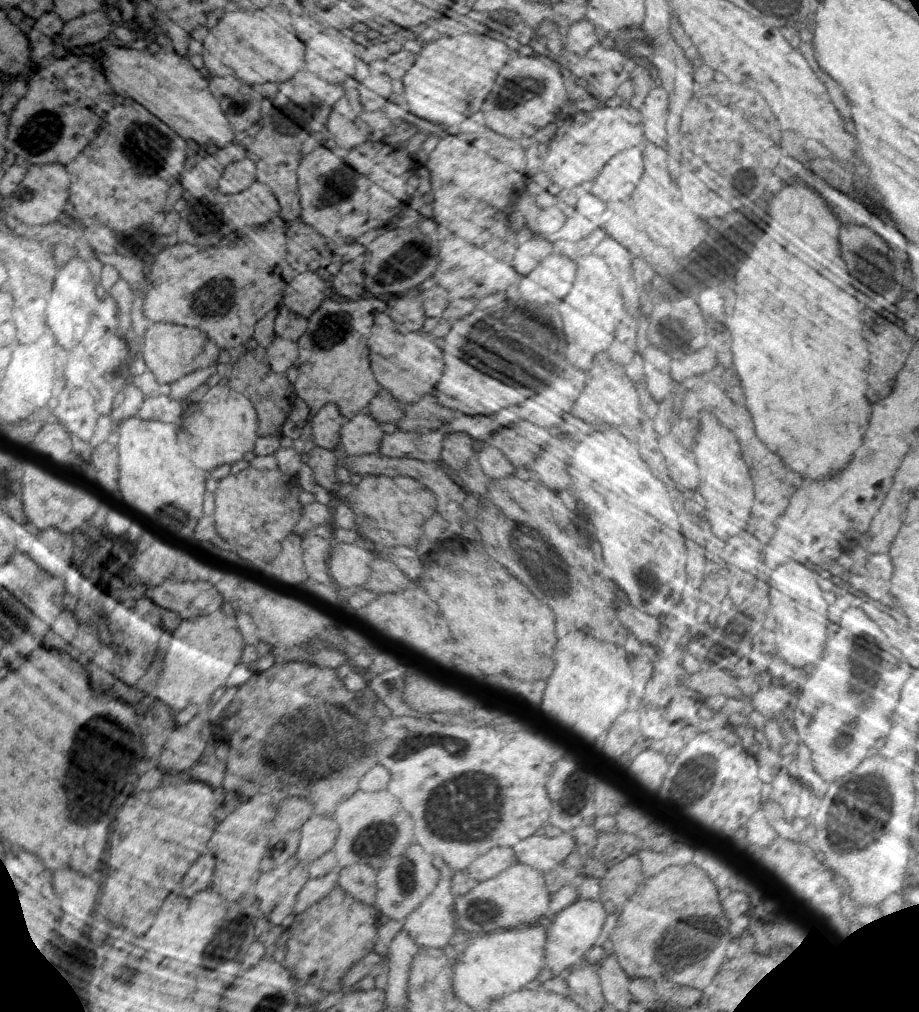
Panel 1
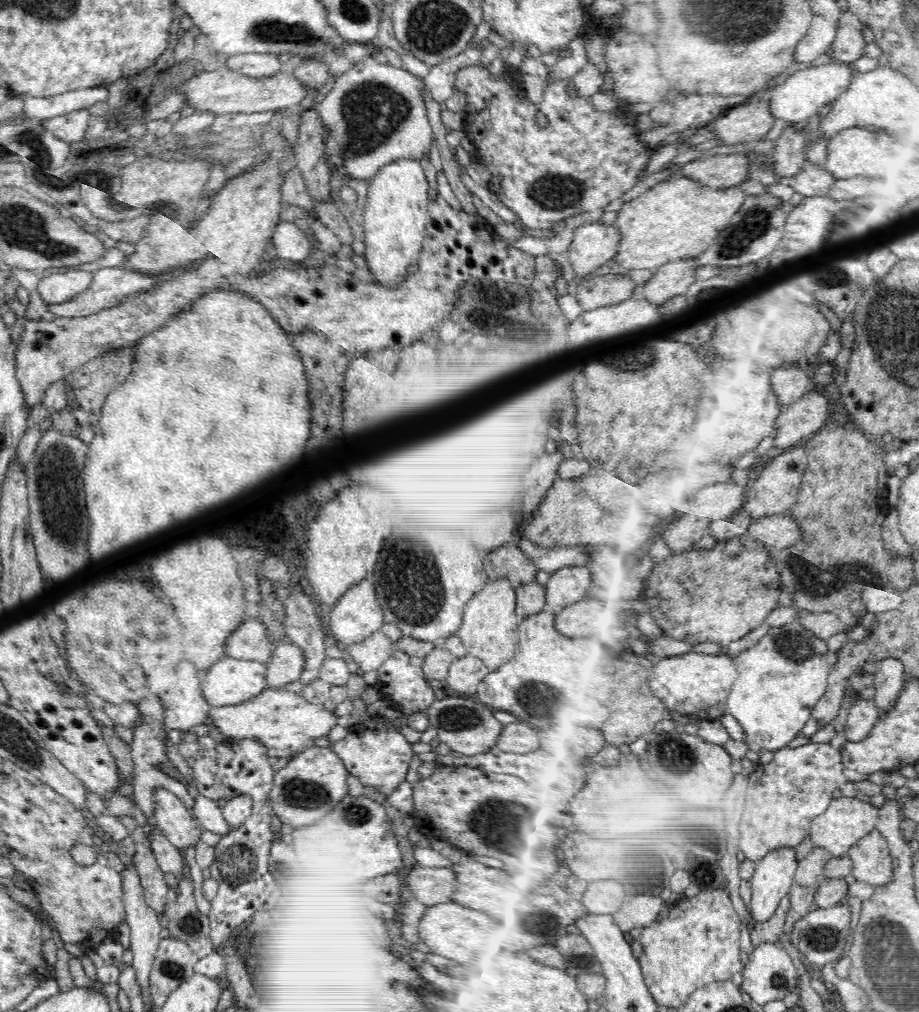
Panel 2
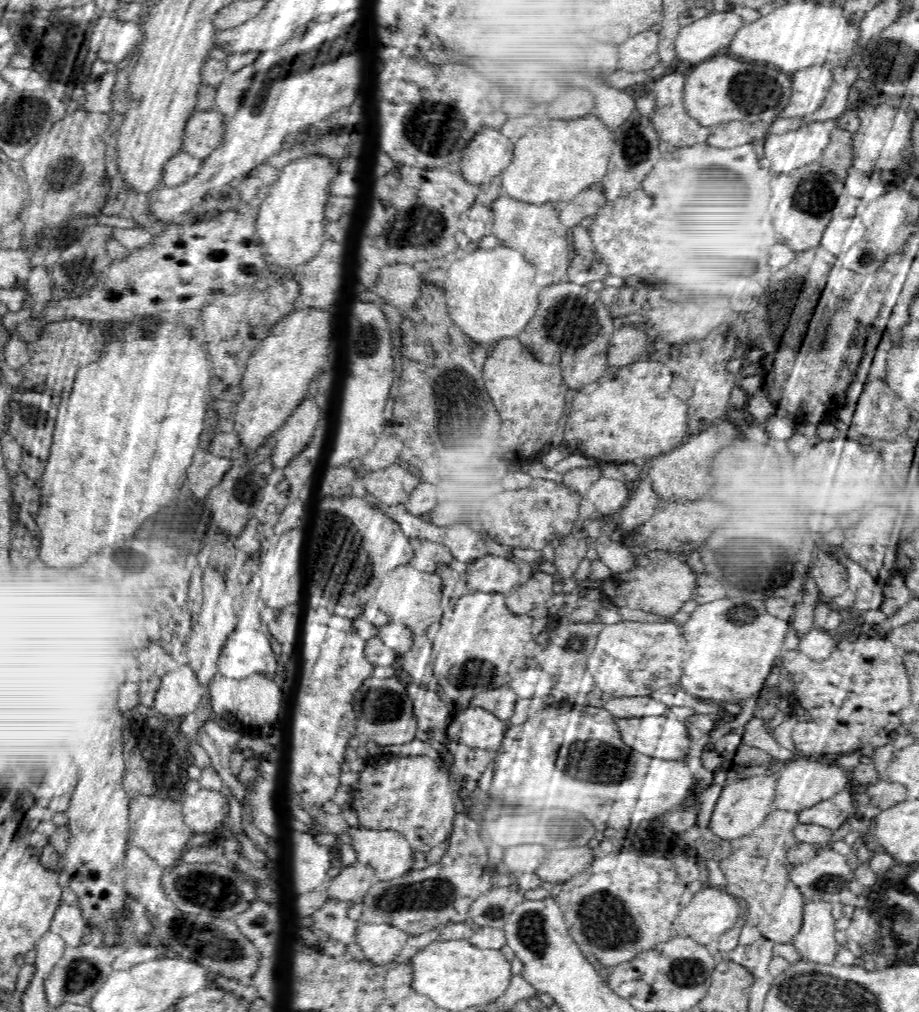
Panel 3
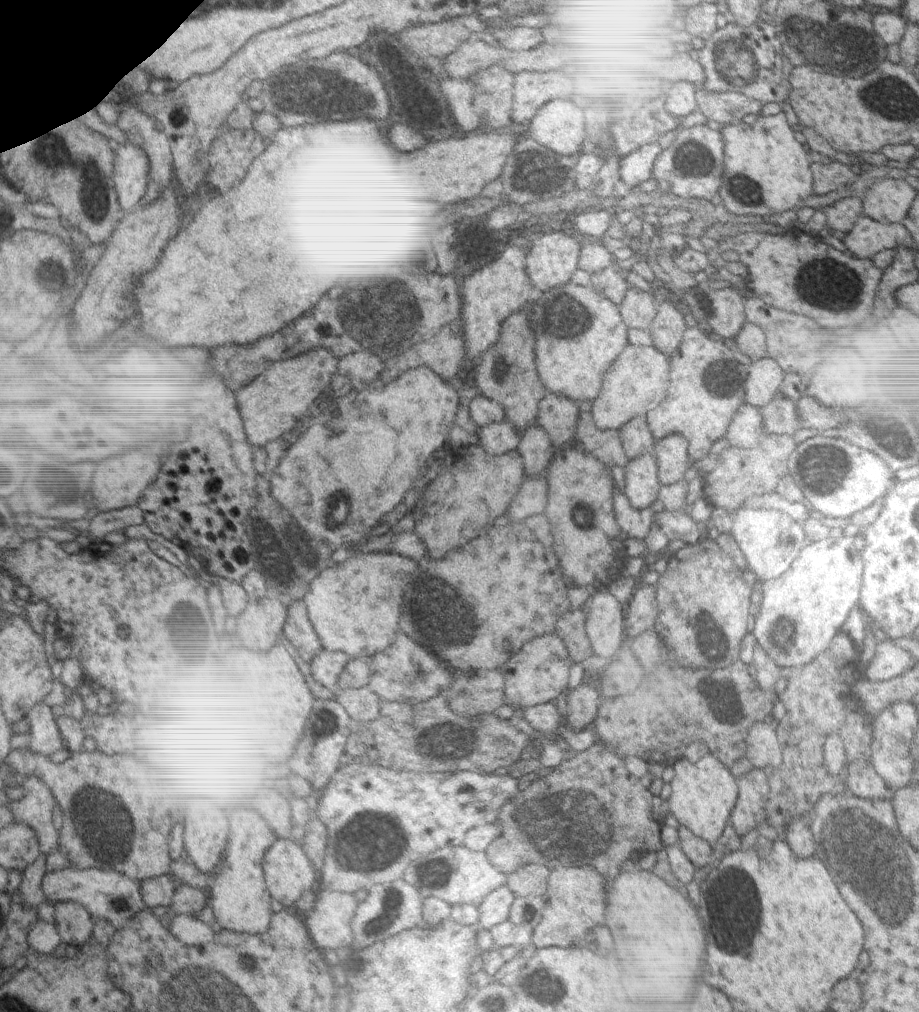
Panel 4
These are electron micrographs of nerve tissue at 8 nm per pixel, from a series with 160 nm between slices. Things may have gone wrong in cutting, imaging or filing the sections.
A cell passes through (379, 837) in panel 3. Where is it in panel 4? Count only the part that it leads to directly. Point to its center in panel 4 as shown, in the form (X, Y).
(869, 237)

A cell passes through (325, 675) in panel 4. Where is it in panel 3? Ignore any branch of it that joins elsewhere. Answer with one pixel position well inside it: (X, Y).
(587, 203)

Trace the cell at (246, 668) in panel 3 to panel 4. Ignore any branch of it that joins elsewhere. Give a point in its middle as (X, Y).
(558, 125)

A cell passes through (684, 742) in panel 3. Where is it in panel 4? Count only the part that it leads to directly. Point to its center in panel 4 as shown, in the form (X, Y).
(843, 480)

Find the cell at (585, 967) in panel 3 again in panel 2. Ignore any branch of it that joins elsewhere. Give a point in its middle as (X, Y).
(626, 993)

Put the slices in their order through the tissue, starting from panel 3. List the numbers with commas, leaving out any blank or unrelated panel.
3, 1, 2, 4

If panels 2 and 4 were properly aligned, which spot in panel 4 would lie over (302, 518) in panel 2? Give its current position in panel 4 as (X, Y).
(474, 261)

